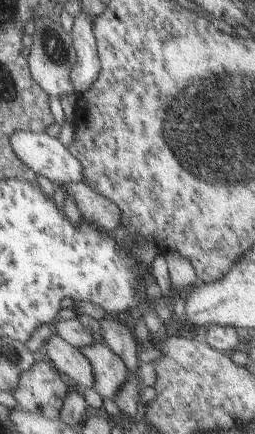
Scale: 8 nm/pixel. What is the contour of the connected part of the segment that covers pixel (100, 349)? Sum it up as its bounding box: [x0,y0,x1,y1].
[78,341,126,397]

